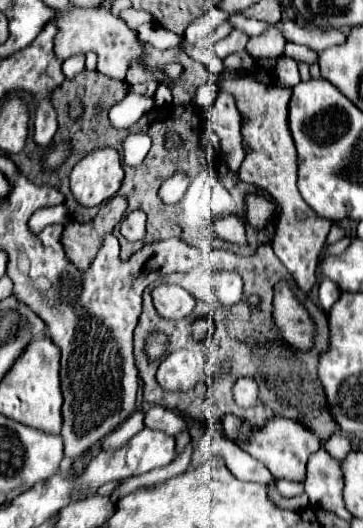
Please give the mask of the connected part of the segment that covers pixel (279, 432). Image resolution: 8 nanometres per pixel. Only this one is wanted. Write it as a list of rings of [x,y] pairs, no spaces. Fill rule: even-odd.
[[[225,415],[223,429],[225,429],[225,435],[233,443],[237,443],[251,457],[259,459],[273,473],[275,479],[289,479],[289,481],[303,483],[305,481],[307,459],[309,459],[309,455],[313,455],[321,447],[319,439],[309,429],[305,429],[301,423],[285,419],[285,417],[271,419],[269,425],[263,427],[263,433],[255,433],[253,427],[247,421],[241,421],[241,419],[233,417],[233,415]]]

